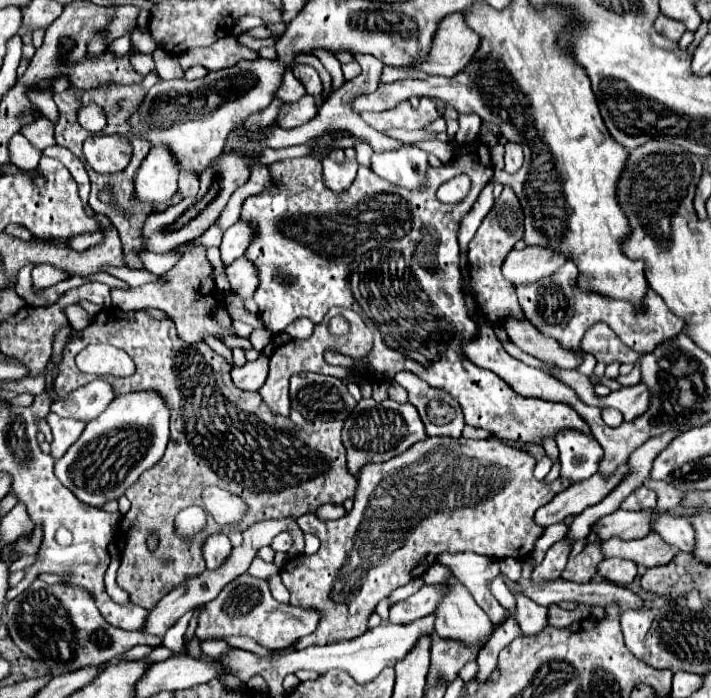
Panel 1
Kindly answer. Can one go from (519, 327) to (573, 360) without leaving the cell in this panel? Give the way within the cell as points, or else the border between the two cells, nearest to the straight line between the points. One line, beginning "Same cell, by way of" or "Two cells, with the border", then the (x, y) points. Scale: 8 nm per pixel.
Same cell, by way of (544, 347)

